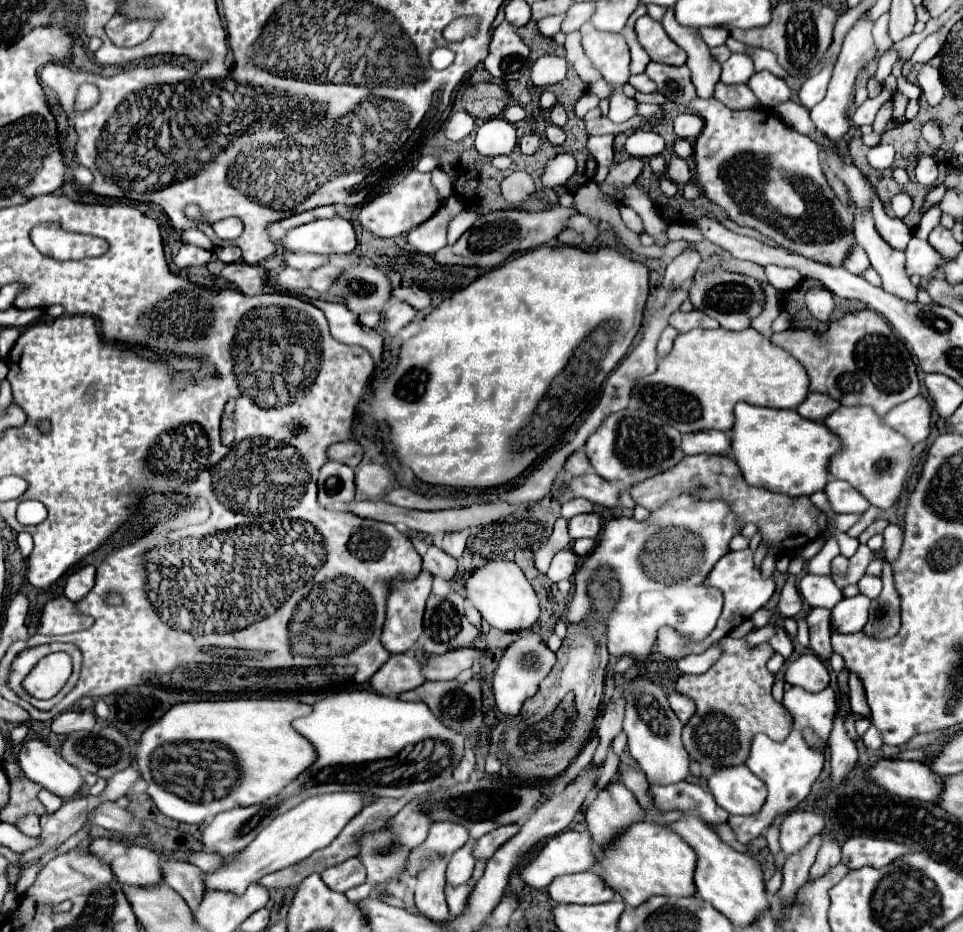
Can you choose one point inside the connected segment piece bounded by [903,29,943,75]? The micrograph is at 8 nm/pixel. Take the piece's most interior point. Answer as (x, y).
(930, 47)

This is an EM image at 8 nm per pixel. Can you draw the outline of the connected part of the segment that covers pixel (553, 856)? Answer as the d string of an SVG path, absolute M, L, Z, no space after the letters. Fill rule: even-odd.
M563 831L557 837L551 837L543 849L535 855L535 859L527 865L521 867L521 877L525 879L527 885L541 889L547 887L549 881L561 875L571 875L571 873L583 873L589 871L597 863L595 849L593 849L593 839L589 833L579 833L579 831Z

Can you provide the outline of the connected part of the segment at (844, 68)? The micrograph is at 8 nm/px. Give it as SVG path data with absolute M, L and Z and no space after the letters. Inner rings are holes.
M863 13L859 17L859 21L845 35L843 49L841 49L839 59L837 59L837 65L833 69L833 77L831 77L831 83L829 83L829 89L827 89L825 99L811 109L811 119L817 125L817 129L823 131L833 141L841 139L849 131L849 105L851 105L851 91L853 91L855 77L857 77L859 69L863 65L867 65L875 57L875 53L877 53L877 47L873 43L871 29L873 29L873 21L867 19L867 13Z

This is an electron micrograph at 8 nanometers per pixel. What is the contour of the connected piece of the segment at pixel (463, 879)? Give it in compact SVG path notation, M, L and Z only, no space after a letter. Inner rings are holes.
M469 841L457 853L453 853L453 857L449 859L447 881L451 885L463 885L463 883L467 883L471 879L471 875L473 875L473 865L475 865L475 859L473 859L473 841Z

